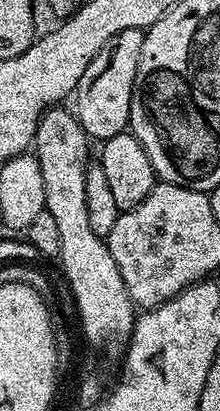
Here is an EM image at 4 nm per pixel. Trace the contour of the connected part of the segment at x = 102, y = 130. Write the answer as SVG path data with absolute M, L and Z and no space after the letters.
M123 30L118 32L90 60L82 72L82 80L76 85L74 113L89 139L103 140L125 133L130 126L130 100L134 88L134 76L138 68L138 56L142 56L144 31Z

